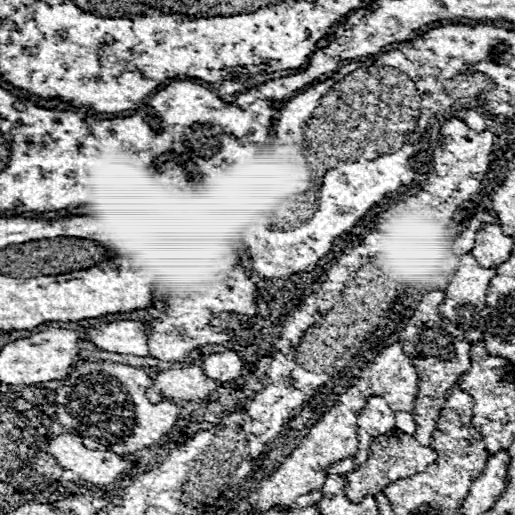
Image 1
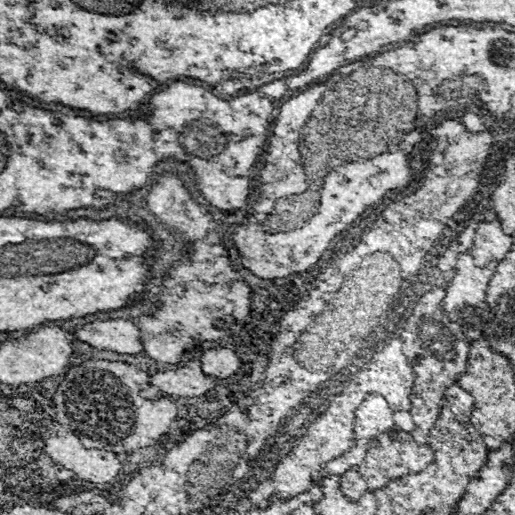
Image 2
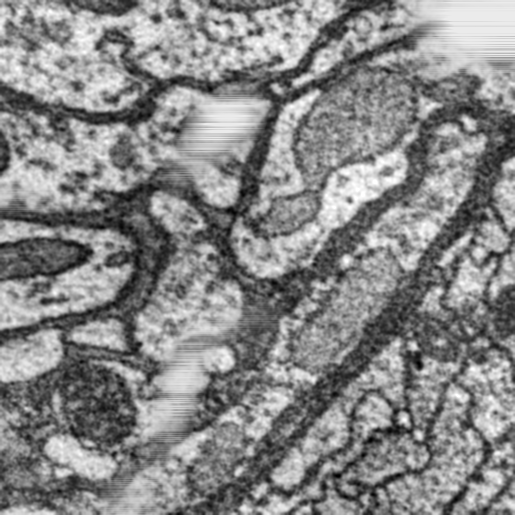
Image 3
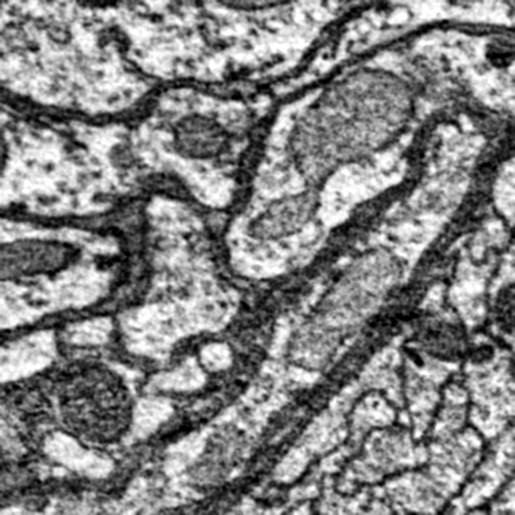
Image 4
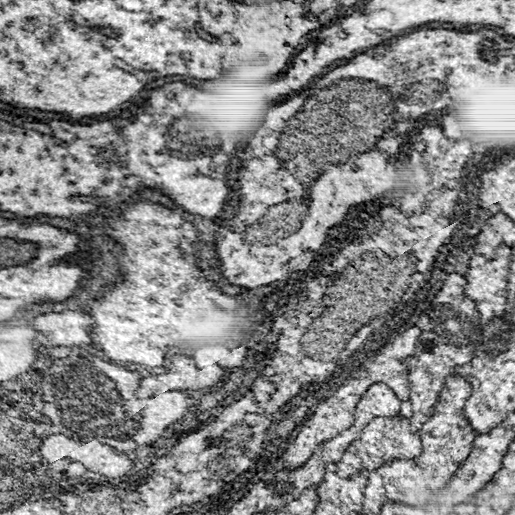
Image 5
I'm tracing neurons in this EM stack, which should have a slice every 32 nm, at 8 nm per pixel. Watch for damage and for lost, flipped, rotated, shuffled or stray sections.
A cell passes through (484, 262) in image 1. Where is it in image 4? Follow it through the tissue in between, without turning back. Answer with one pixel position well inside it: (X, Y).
(491, 232)

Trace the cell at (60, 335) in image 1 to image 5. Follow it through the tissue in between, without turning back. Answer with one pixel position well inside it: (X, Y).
(2, 357)

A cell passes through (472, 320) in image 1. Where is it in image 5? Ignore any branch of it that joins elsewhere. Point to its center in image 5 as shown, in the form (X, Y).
(487, 281)

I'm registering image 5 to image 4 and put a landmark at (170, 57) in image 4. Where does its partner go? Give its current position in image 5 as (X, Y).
(164, 50)

